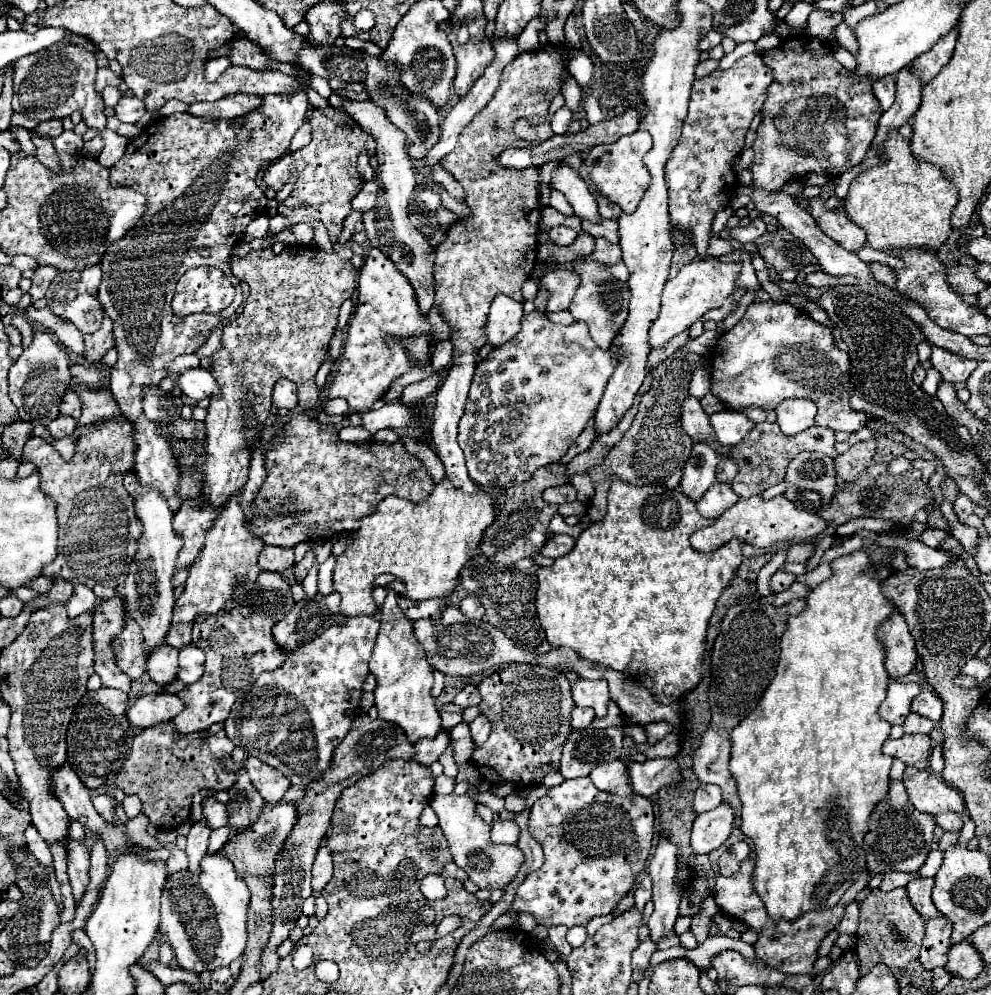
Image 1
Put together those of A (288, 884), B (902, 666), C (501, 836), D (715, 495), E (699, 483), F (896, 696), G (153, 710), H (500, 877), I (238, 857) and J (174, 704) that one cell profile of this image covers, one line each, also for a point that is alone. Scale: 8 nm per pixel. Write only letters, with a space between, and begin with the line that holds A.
A
B
C
D
E
F
G J
H
I

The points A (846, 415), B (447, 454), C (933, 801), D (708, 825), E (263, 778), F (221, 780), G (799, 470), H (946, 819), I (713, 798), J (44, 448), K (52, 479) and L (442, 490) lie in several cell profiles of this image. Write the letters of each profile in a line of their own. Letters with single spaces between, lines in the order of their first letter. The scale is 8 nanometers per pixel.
A
B
C
D
E
F
G
H
I
J K
L

